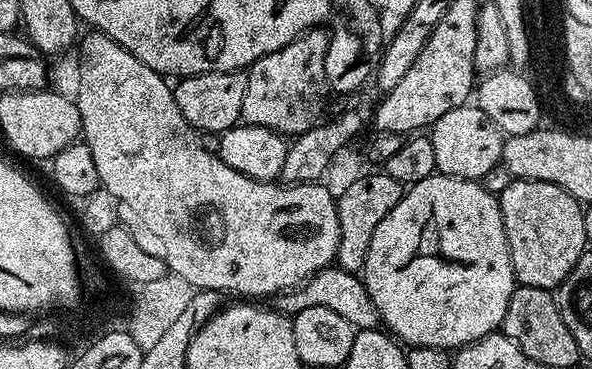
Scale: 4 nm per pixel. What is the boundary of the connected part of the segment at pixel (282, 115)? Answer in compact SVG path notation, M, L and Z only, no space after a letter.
M317 26L294 42L258 58L247 69L246 98L242 101L241 121L263 128L275 128L285 138L295 138L321 123L324 103L330 97L324 63L329 33Z

